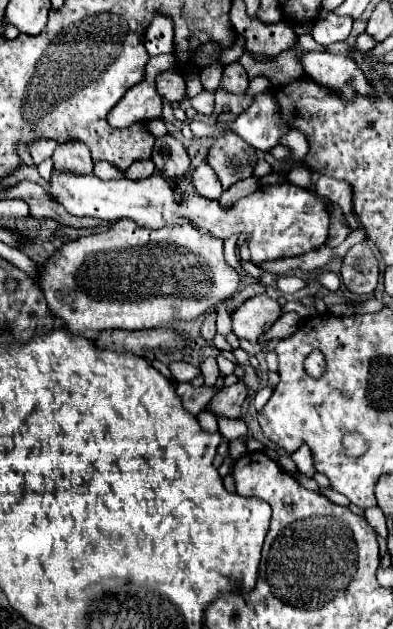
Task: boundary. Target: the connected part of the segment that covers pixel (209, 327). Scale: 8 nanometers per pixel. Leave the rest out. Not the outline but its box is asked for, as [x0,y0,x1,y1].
[201,311,217,343]

